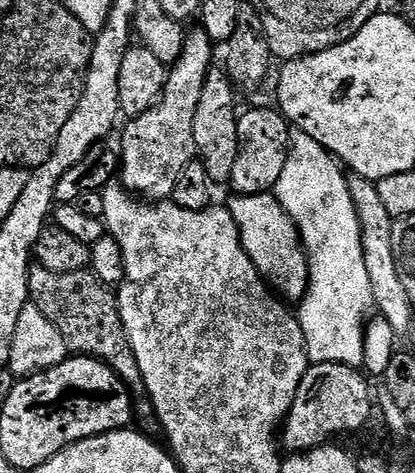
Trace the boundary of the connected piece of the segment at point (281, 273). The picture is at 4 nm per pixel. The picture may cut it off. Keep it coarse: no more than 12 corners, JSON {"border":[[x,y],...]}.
{"border":[[275,194],[231,196],[250,261],[285,300],[312,273],[296,222]]}

